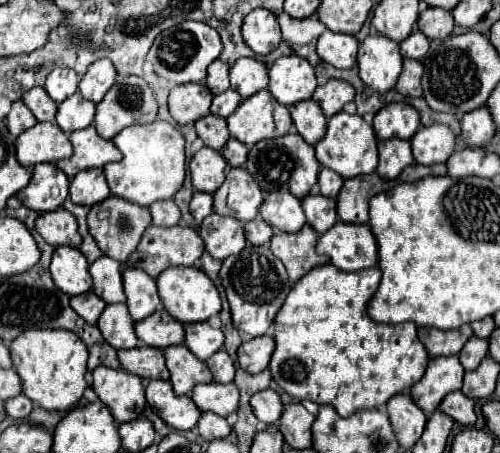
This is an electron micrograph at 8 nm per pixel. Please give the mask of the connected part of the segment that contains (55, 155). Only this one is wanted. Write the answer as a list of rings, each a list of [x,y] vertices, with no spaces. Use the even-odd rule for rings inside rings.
[[[39,122],[17,138],[17,160],[27,168],[39,162],[57,162],[71,154],[69,136],[55,122]]]

